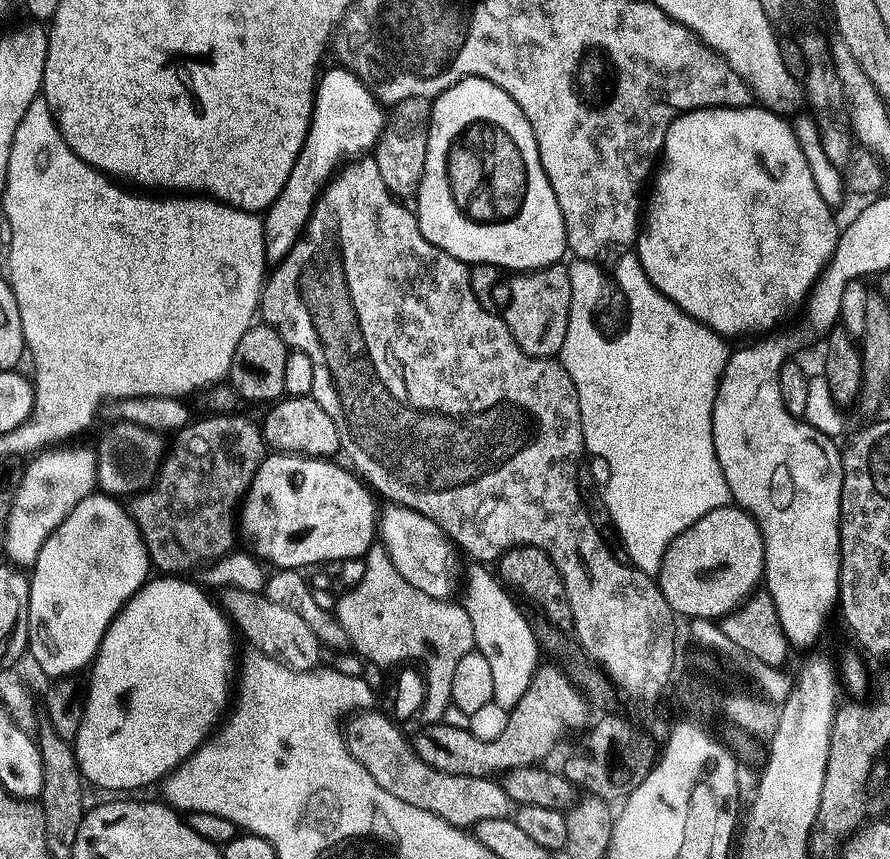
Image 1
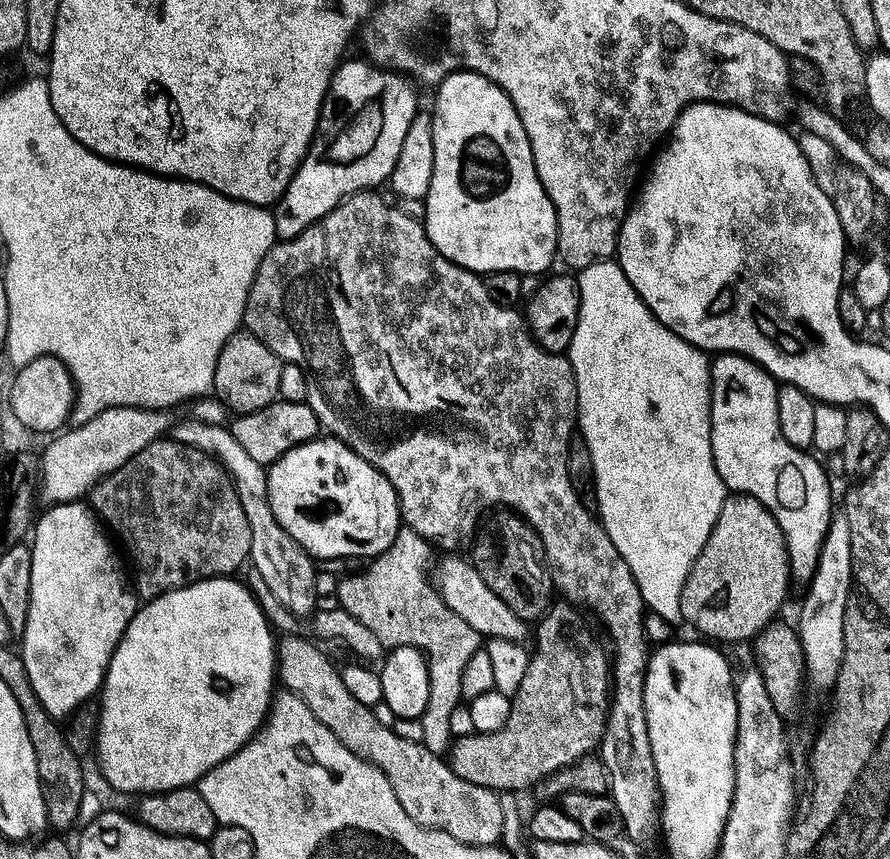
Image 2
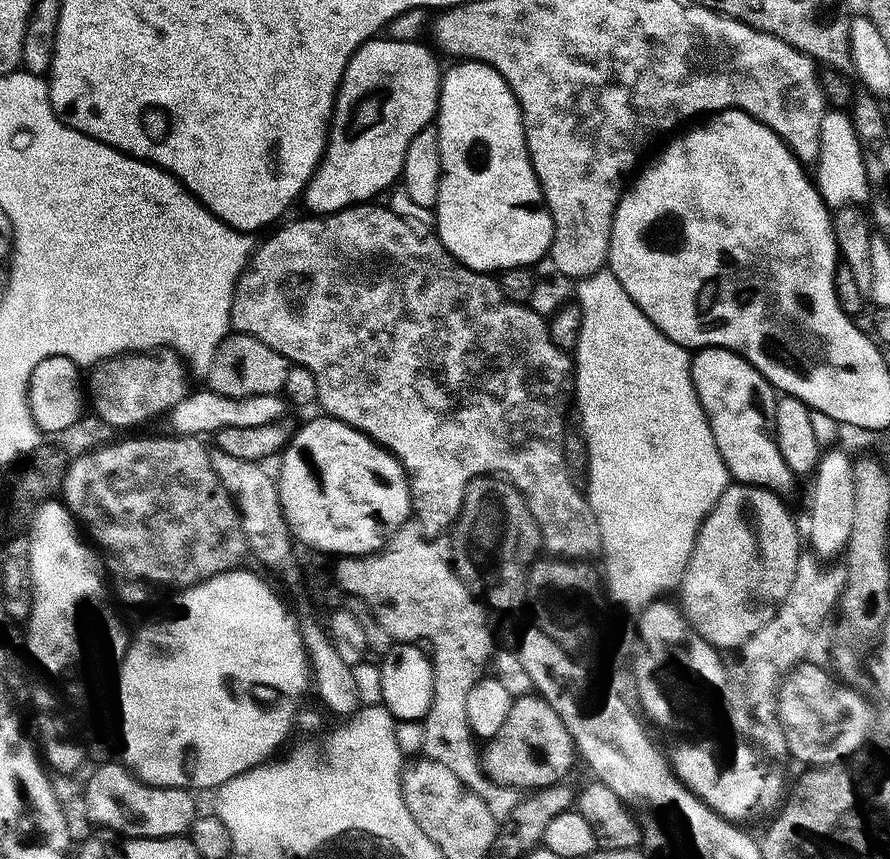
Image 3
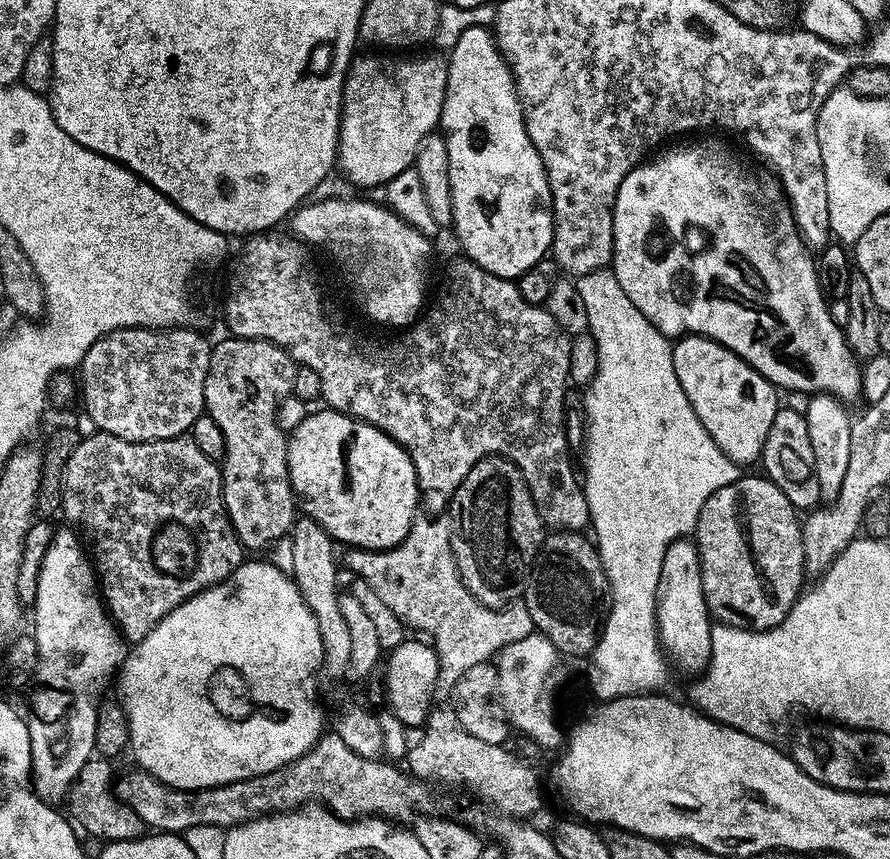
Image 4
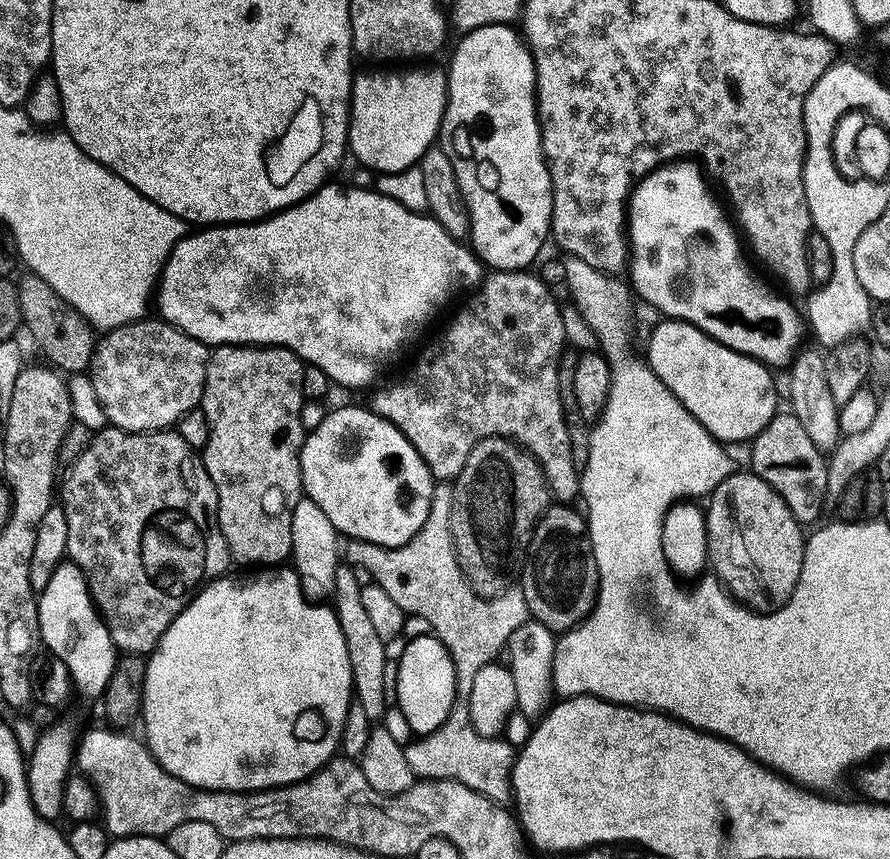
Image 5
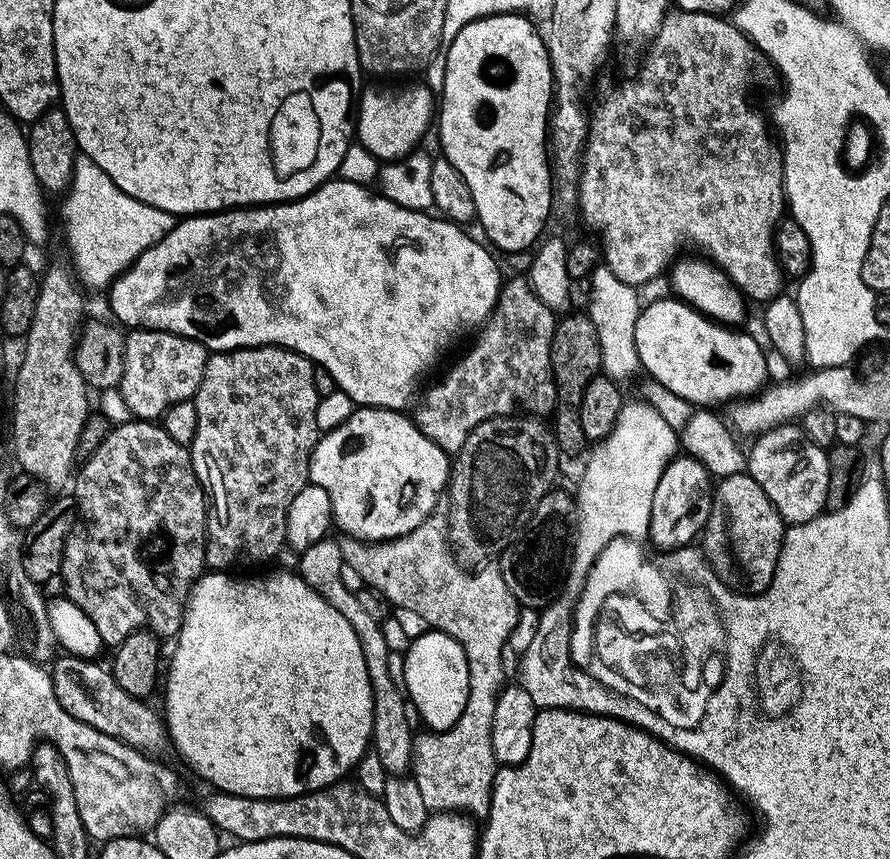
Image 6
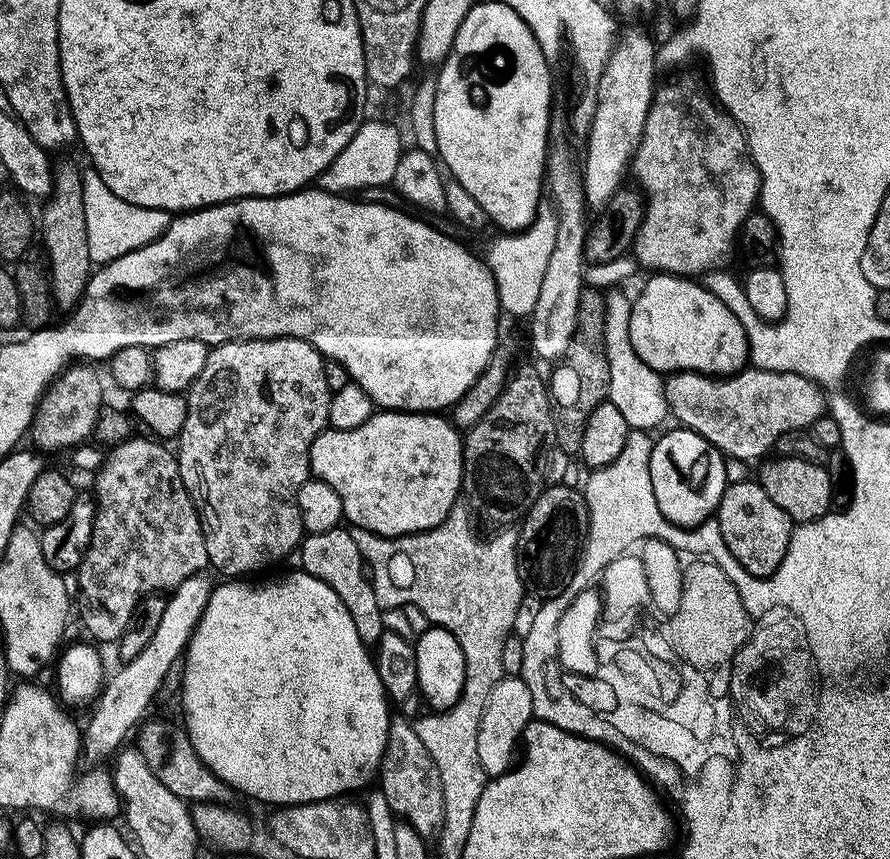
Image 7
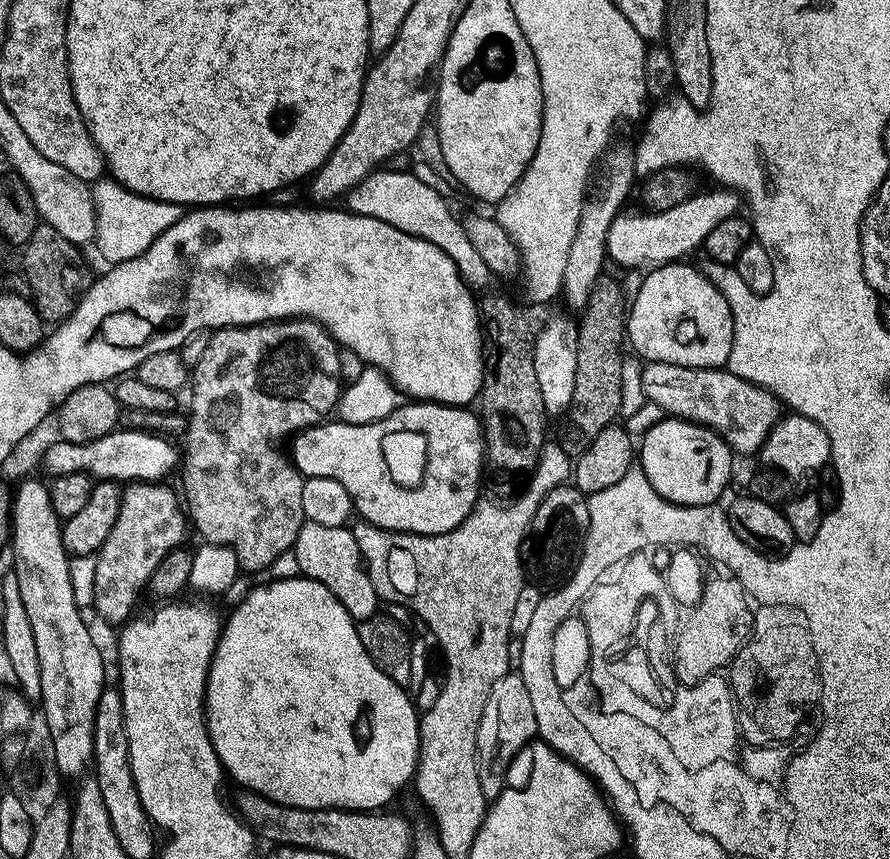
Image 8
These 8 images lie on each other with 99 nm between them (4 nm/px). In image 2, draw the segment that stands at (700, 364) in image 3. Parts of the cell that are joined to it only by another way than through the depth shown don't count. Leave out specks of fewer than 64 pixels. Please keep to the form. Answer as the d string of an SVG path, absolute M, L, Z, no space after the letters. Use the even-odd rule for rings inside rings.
M735 354L717 355L712 366L712 449L716 469L729 493L754 498L774 514L786 538L793 577L808 582L816 575L822 546L832 525L832 484L827 470L815 460L815 455L786 442L778 422L779 393L778 381L753 360Z

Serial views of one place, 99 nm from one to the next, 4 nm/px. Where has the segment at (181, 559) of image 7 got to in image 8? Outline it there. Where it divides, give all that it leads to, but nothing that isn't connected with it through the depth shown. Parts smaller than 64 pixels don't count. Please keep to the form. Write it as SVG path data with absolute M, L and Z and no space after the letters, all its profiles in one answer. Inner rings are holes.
M136 482L123 491L123 506L118 523L107 539L106 546L97 555L93 607L110 624L122 626L133 617L132 610L140 592L142 596L155 570L169 553L185 543L185 526L188 526L188 522L182 515L181 499L179 502L177 494L164 487L168 486Z

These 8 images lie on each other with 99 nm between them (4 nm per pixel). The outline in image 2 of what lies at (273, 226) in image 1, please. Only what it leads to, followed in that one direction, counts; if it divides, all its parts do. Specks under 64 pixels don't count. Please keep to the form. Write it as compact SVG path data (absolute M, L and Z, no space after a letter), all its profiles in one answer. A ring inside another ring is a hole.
M359 59L341 63L332 80L332 89L324 99L316 138L284 192L284 197L275 205L276 234L281 241L297 240L302 233L310 230L310 226L329 216L338 205L359 192L379 189L379 184L387 185L398 166L402 142L406 142L406 134L410 134L410 126L422 108L416 97L417 85L398 72L389 72L387 68L378 68L367 59Z

